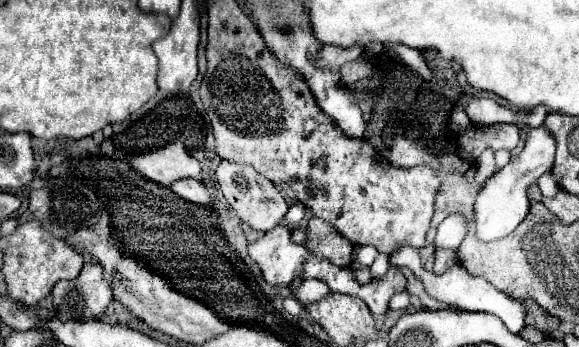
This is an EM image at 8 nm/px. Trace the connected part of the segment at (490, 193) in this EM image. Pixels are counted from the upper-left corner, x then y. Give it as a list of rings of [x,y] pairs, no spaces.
[[[522,126],[522,130],[526,132],[526,146],[524,146],[522,154],[516,160],[512,160],[510,164],[506,164],[502,170],[498,170],[492,178],[488,178],[486,186],[480,190],[480,194],[476,198],[476,204],[474,204],[476,236],[484,242],[500,240],[516,230],[516,226],[528,214],[526,188],[552,168],[552,160],[554,160],[554,152],[556,152],[556,140],[554,140],[552,132],[548,132],[544,126],[538,126],[538,128]]]

